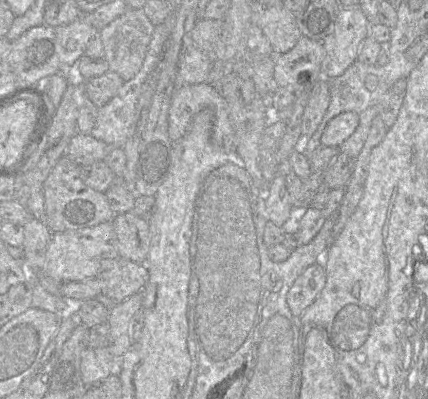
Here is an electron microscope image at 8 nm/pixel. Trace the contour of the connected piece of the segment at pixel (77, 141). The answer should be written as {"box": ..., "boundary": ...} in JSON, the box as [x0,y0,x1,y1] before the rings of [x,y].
{"box":[65,132,111,165],"boundary":[[[77,132],[70,140],[65,156],[79,165],[88,165],[103,160],[111,146],[90,134]]]}

